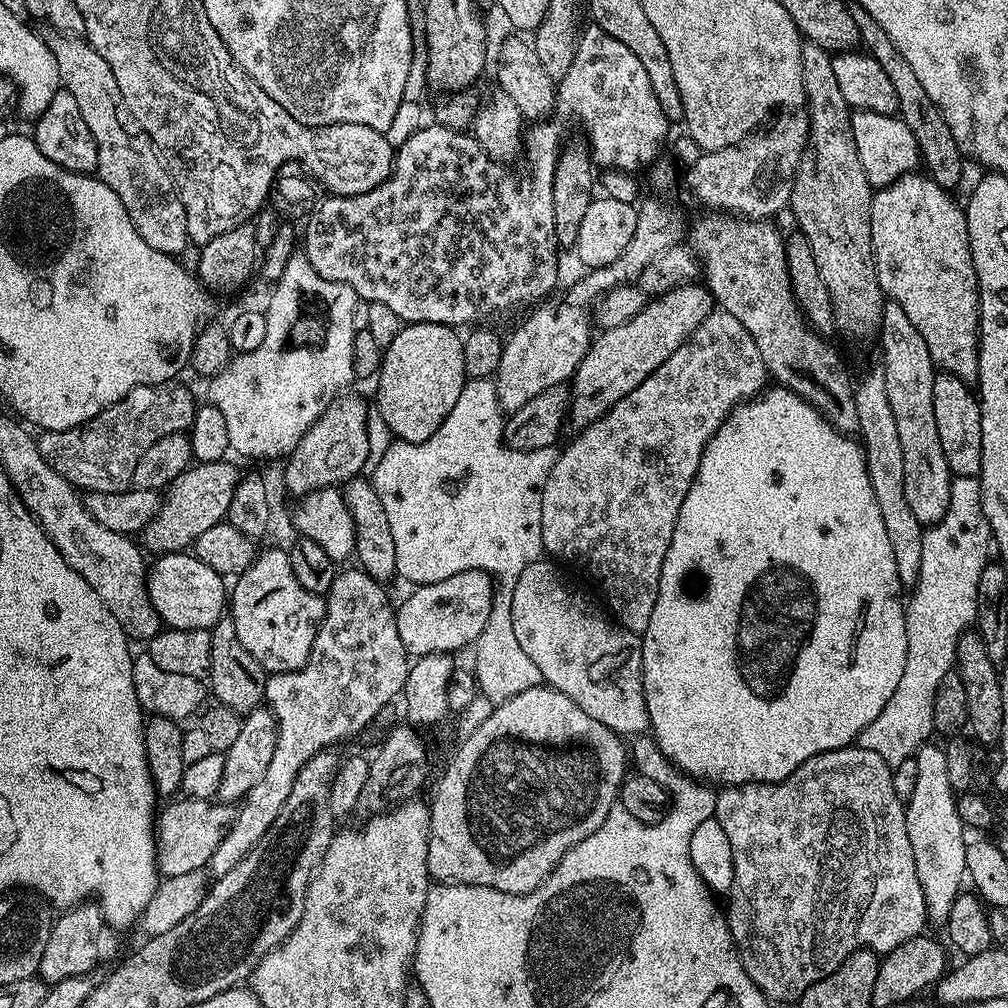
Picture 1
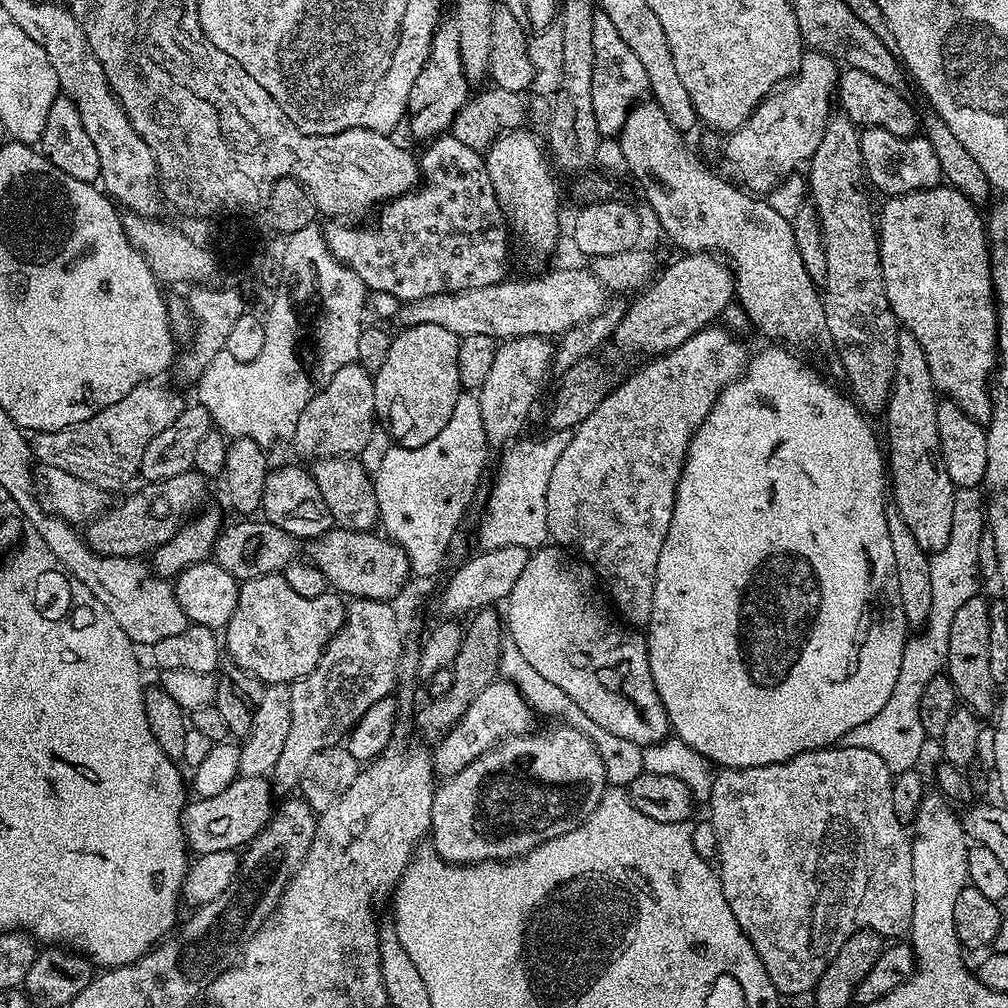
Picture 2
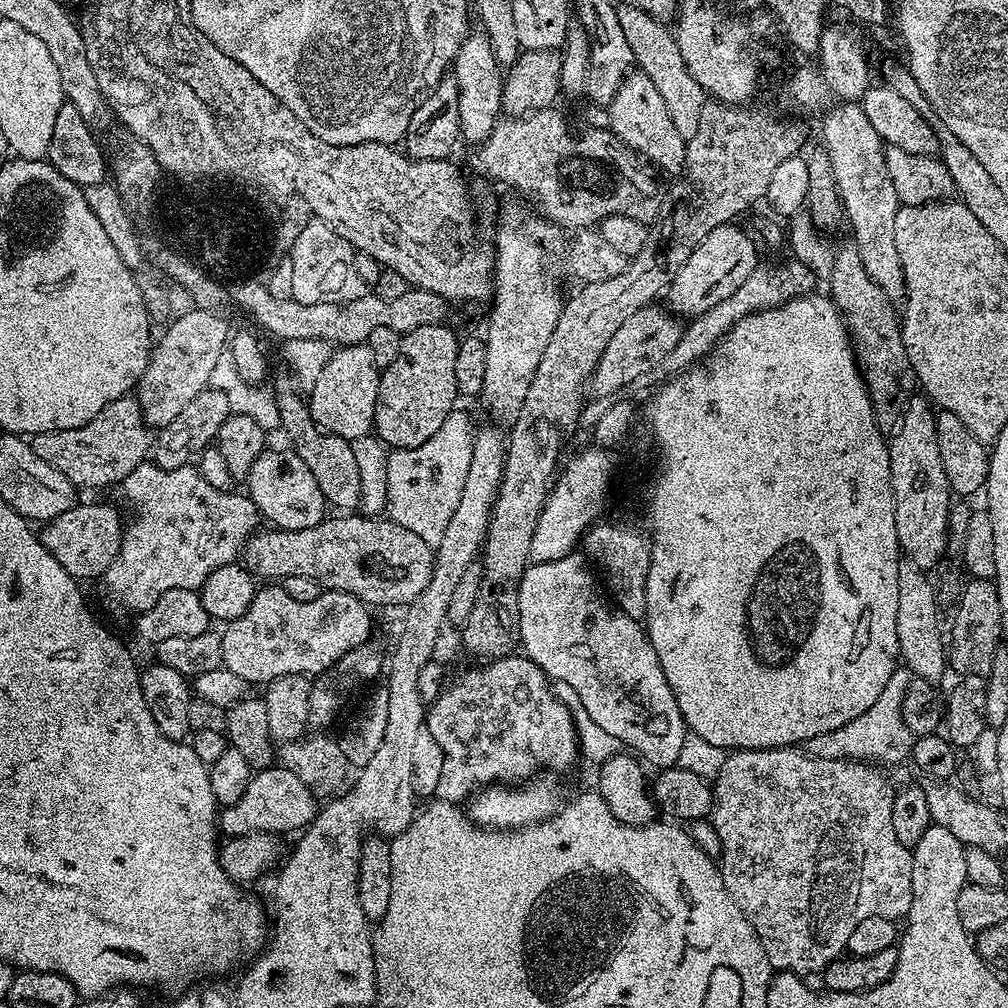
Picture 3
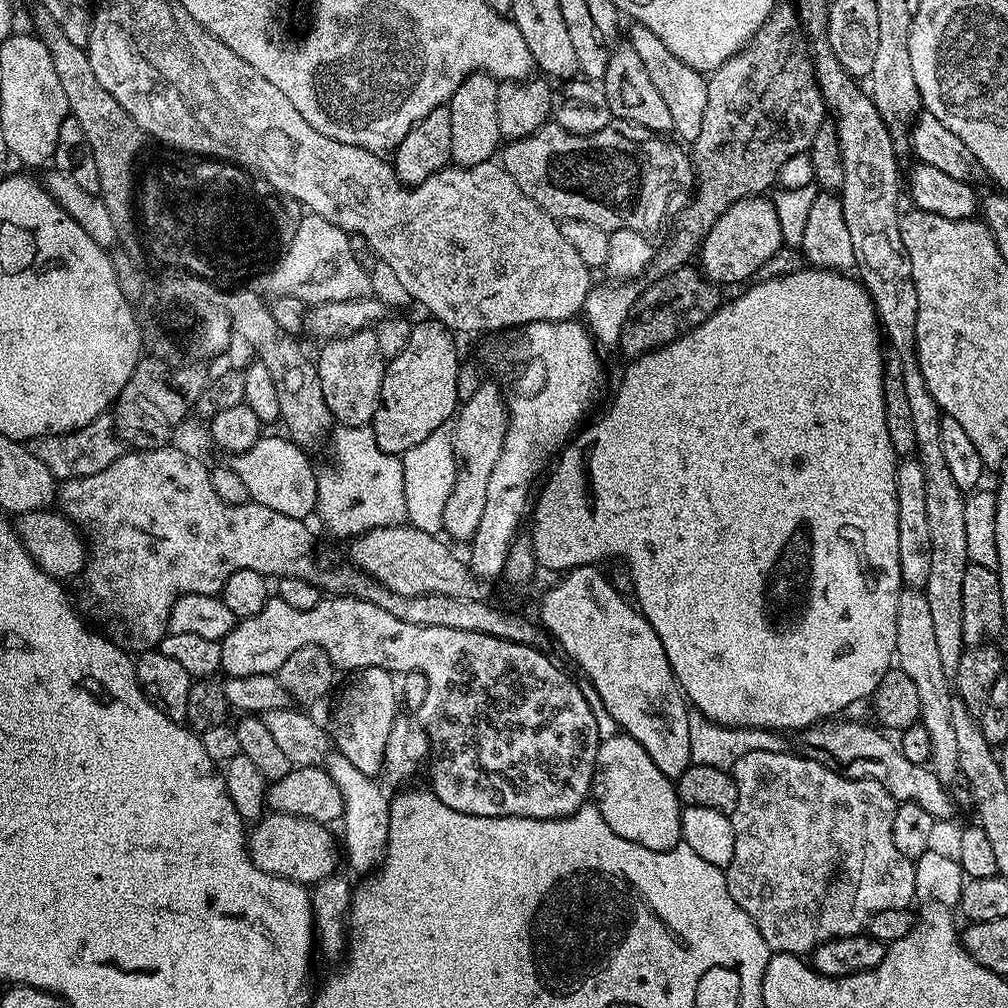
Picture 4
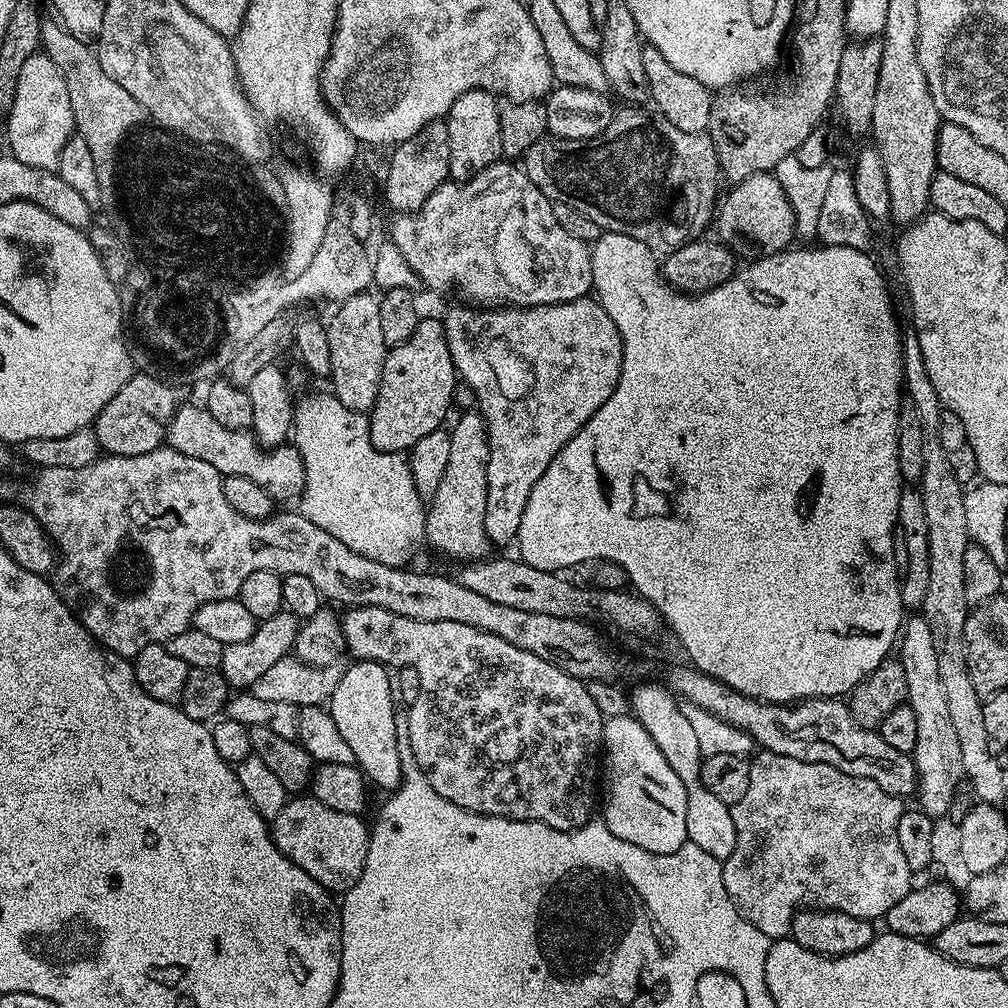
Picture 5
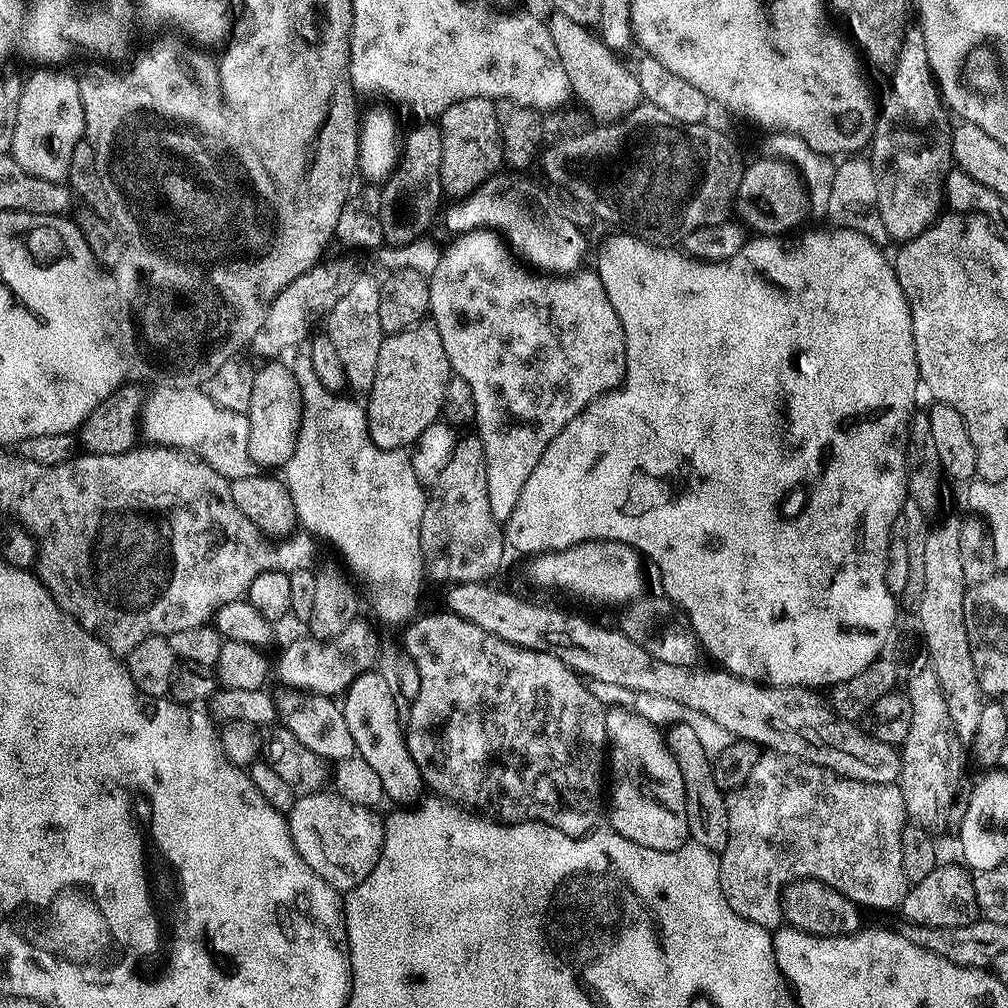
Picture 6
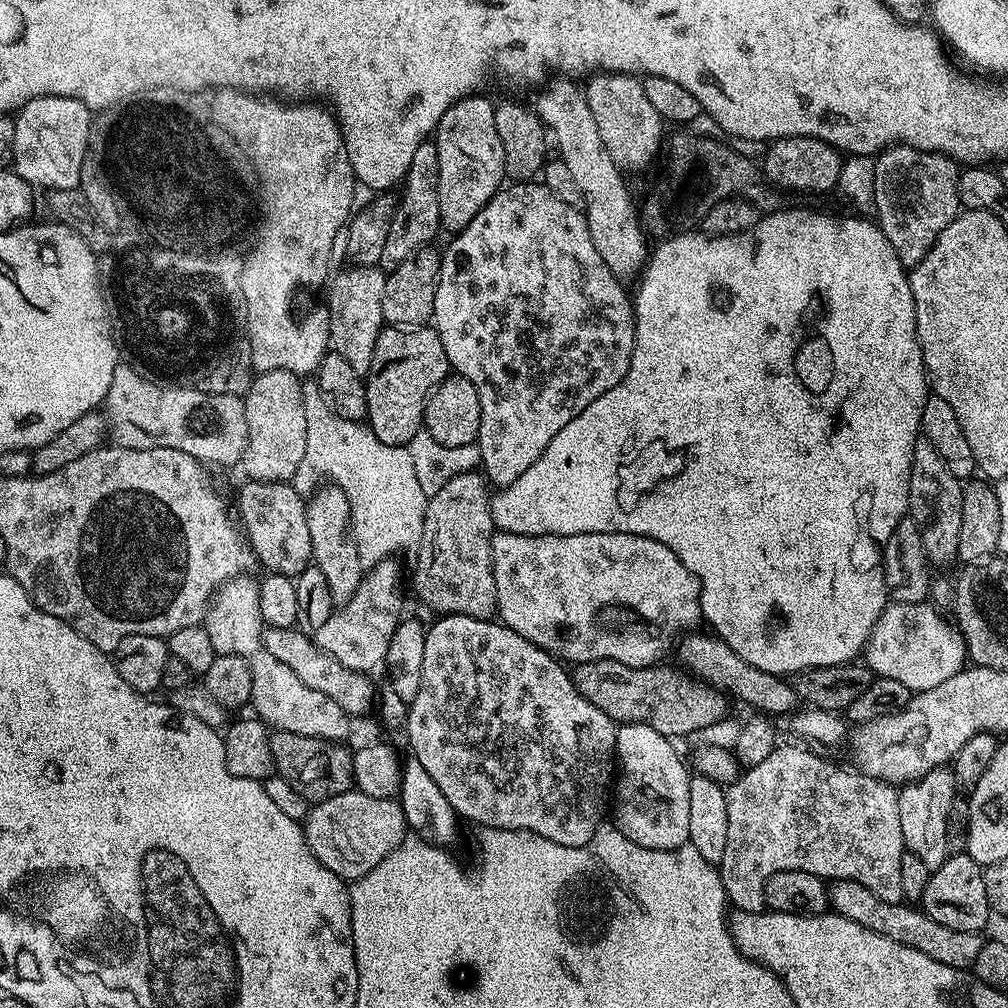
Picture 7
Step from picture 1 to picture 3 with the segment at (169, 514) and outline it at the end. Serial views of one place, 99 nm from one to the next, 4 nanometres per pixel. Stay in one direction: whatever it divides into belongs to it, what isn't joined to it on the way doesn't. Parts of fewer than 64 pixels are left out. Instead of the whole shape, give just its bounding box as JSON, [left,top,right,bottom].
[38,504,126,582]

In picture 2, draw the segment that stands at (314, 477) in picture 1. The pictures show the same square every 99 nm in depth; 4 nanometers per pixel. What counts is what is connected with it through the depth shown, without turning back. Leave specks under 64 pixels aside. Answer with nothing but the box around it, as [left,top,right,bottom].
[291,364,377,461]

